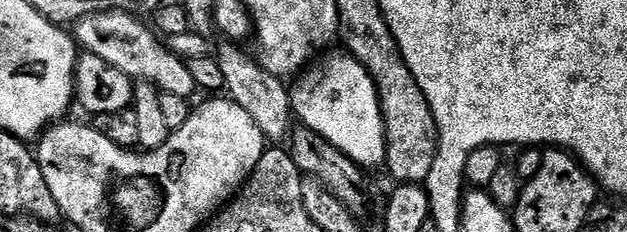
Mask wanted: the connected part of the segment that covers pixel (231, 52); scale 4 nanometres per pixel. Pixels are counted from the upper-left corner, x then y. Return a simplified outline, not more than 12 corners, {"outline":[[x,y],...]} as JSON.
{"outline":[[239,43],[218,51],[227,95],[272,142],[294,128],[292,93]]}

